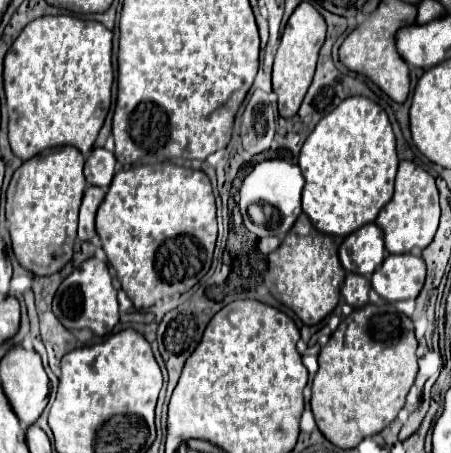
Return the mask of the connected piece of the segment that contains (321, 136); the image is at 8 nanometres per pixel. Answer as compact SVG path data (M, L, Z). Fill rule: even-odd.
M355 96L343 100L331 114L327 114L315 130L309 134L301 148L299 168L305 178L303 188L303 212L309 216L313 226L319 232L347 236L353 230L361 228L367 222L375 222L379 210L393 196L393 182L397 174L397 152L395 152L395 136L391 130L391 122L385 110L369 98Z

